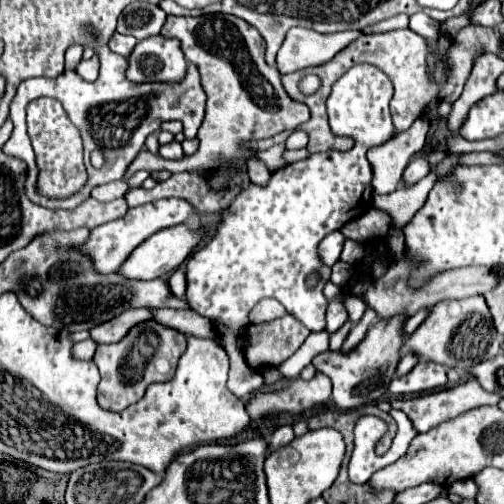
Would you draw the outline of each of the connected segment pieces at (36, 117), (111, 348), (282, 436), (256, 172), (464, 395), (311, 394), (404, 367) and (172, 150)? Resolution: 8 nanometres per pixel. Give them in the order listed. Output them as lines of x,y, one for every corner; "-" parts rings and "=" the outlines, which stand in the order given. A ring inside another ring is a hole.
37,99
27,105
27,127
29,137
37,155
39,165
39,189
47,197
67,197
85,185
83,144
77,127
65,117
59,101
-
54,132
55,133
51,133
=
145,321
127,331
119,343
99,345
93,363
99,367
101,383
97,403
109,411
121,411
137,403
145,389
157,381
169,381
175,375
177,361
187,347
187,337
177,329
165,327
157,321
=
289,425
279,427
279,429
269,437
269,441
267,441
267,447
269,447
269,451
267,451
267,453
273,453
275,449
289,445
289,443
293,441
293,437
295,437
295,435
293,435
293,429
291,429
=
249,159
247,161
249,165
249,179
251,179
251,183
257,183
257,185
265,185
267,181
269,181
269,177
271,177
271,173
269,173
269,169
267,169
267,165
263,163
263,161
259,161
259,159
=
469,379
467,383
455,385
451,389
443,389
443,391
435,391
429,395
421,395
421,397
413,397
413,399
391,399
391,407
403,411
417,433
425,433
429,431
433,425
439,425
441,421
449,421
461,413
467,413
469,409
475,407
483,407
483,405
497,405
501,397
497,397
497,393
485,393
485,389
481,389
481,385
477,385
477,381
=
323,373
313,379
293,379
273,393
255,393
247,399
245,409
253,421
271,413
303,413
315,405
323,405
331,397
331,381
=
403,345
403,351
401,351
401,359
399,359
395,377
401,377
401,375
409,373
409,369
413,369
413,365
417,365
417,357
413,357
413,353
409,353
409,351
405,349
405,345
=
173,141
169,145
161,145
159,155
165,157
165,159
181,159
183,157
183,149
181,149
181,145
177,141

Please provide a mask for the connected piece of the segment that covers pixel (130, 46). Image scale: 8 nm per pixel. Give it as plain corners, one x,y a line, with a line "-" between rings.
115,33
109,41
109,49
123,55
123,57
129,57
129,53
135,49
137,45
137,39
135,37
129,37
129,35
121,35
121,33

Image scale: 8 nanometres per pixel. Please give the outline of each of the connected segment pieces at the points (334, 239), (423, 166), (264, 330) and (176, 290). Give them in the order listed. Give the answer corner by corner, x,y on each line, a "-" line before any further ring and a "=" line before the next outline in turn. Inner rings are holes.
333,231
333,233
329,233
327,237
321,239
321,243
317,247
317,253
319,253
323,265
331,267
339,259
341,249
343,249
343,241
345,241
345,237
339,231
=
411,159
405,173
403,173
403,181
407,187
411,187
413,183
417,183
419,179
423,179
429,173
429,163
427,159
=
291,313
263,325
249,325
245,329
247,345
243,349
247,365
251,369
259,369
261,365
279,367
303,345
310,333
307,327
291,317
=
179,267
171,277
169,277
169,287
171,293
177,297
185,297
185,289
187,289
187,279
185,279
185,269

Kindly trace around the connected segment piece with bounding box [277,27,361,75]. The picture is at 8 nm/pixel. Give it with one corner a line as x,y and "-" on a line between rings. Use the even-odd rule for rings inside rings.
303,27
289,29
279,53
277,53
277,69
279,73
293,73
305,67
327,63
333,55
345,49
351,41
355,41
359,31
343,31
343,33
313,33

